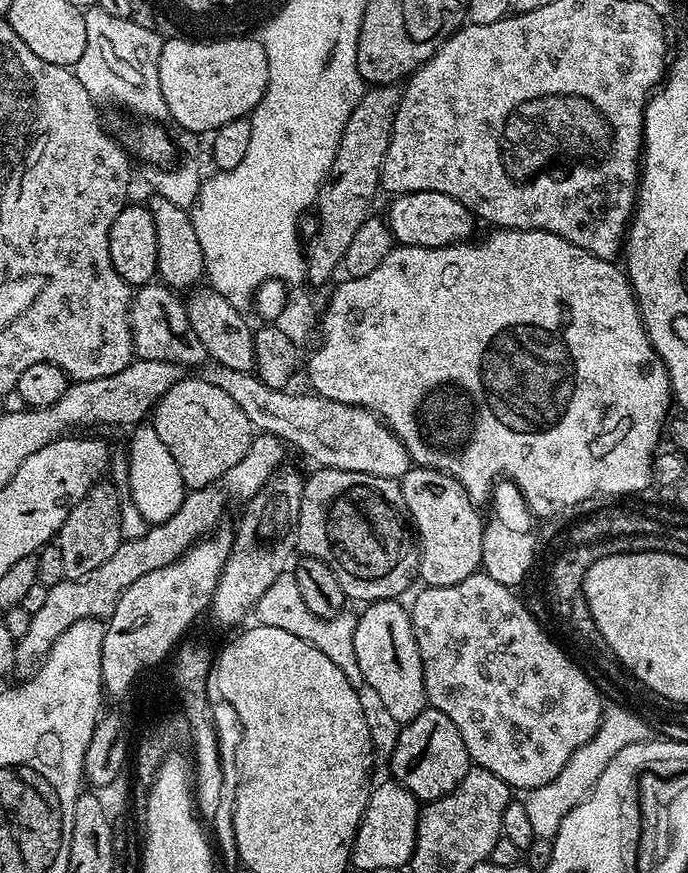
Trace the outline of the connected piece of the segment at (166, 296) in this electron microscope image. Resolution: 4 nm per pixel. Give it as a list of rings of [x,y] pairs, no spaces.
[[[149,282],[135,289],[132,306],[128,310],[128,321],[132,331],[132,350],[141,360],[170,362],[181,366],[205,363],[206,357],[194,326],[190,326],[188,309],[183,299],[179,300],[173,289],[160,282]]]

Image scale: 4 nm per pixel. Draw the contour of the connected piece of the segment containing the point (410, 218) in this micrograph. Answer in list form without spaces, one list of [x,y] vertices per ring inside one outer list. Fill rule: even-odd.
[[[434,190],[402,192],[393,200],[396,201],[388,208],[386,223],[397,245],[441,248],[473,239],[472,231],[478,225],[477,217],[466,206],[462,206],[458,198],[450,198],[450,194],[438,194]]]

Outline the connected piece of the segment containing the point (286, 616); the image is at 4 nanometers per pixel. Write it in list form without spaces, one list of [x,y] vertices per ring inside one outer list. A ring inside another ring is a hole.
[[[285,574],[262,594],[262,598],[256,603],[254,609],[255,619],[266,626],[278,626],[278,630],[287,630],[288,633],[294,634],[294,638],[302,638],[306,642],[313,644],[346,678],[350,678],[350,686],[354,686],[356,691],[364,694],[368,692],[368,684],[362,678],[362,670],[358,670],[358,658],[354,658],[354,630],[356,629],[356,616],[351,611],[345,610],[338,616],[316,616],[302,602],[302,594],[298,590],[298,582],[295,575]]]

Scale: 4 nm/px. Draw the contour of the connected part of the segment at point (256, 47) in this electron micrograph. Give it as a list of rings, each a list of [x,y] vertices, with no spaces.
[[[237,35],[235,38],[213,38],[209,44],[203,44],[200,40],[182,40],[183,38],[168,38],[164,40],[162,54],[158,62],[158,82],[162,86],[162,98],[168,107],[168,116],[176,119],[188,132],[205,132],[211,134],[217,128],[226,126],[226,122],[245,119],[256,109],[258,102],[262,102],[262,94],[266,94],[266,82],[268,81],[268,67],[266,66],[266,50],[259,39],[250,39],[247,35]]]

